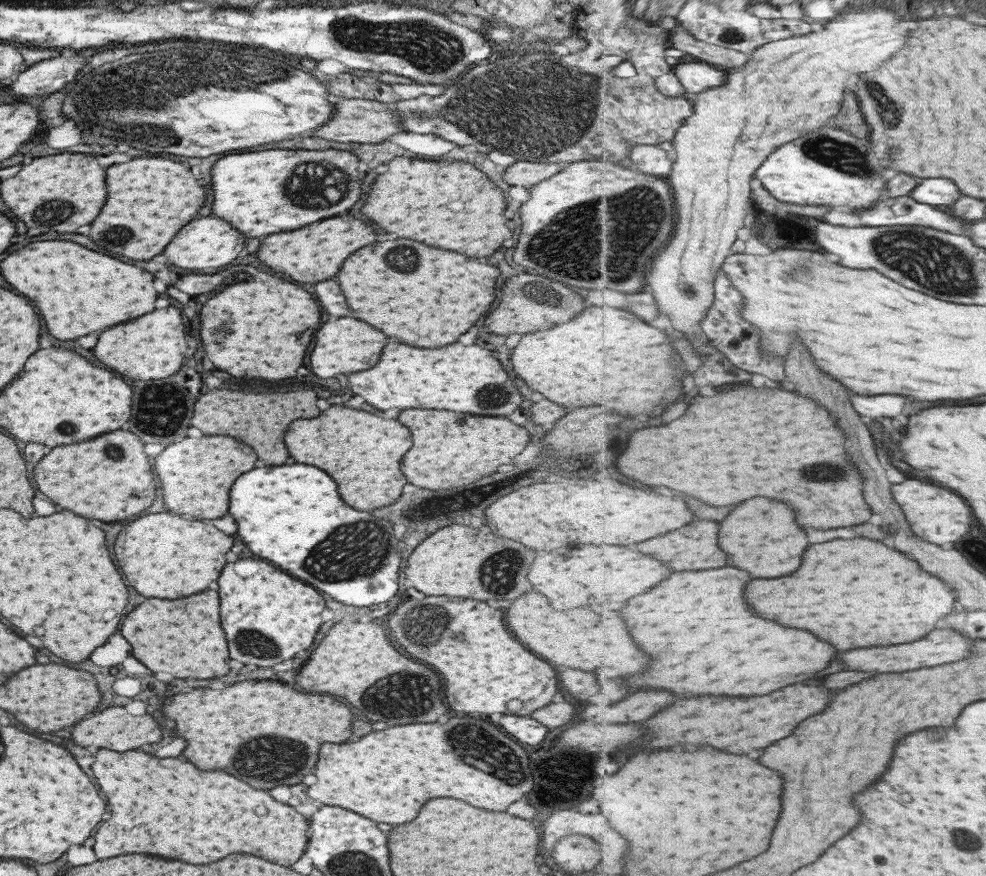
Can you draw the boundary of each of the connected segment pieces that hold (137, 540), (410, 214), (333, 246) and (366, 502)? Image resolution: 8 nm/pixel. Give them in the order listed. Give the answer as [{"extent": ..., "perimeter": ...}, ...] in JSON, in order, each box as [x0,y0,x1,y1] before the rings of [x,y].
[{"extent":[113,512,231,598],"perimeter":[[[167,512],[147,514],[125,524],[115,542],[113,556],[127,584],[145,598],[181,598],[207,590],[225,564],[225,552],[231,548],[231,536],[197,520],[183,520]]]},{"extent":[361,156,511,258],"perimeter":[[[397,156],[387,164],[387,172],[379,174],[369,186],[369,194],[365,198],[365,204],[361,206],[361,214],[381,226],[385,232],[395,234],[397,238],[411,238],[427,246],[437,246],[443,250],[461,252],[471,258],[481,258],[489,256],[493,248],[499,248],[501,242],[511,236],[511,232],[503,226],[503,208],[505,206],[501,190],[493,186],[479,170],[475,170],[471,178],[471,164],[467,162],[427,162]]]},{"extent":[255,216,375,282],"perimeter":[[[335,216],[335,218],[327,218],[327,222],[325,220],[315,222],[315,224],[299,228],[299,230],[271,234],[271,236],[263,238],[263,246],[259,244],[255,256],[259,262],[263,262],[263,266],[285,274],[291,280],[319,282],[319,280],[333,278],[335,272],[339,270],[339,266],[343,264],[343,260],[351,252],[355,252],[357,248],[363,248],[371,242],[375,242],[375,234],[371,232],[369,226],[365,226],[363,222],[353,220],[349,216],[343,216],[343,218]]]},{"extent":[285,406,411,510],"perimeter":[[[329,406],[313,420],[291,422],[285,432],[285,448],[295,462],[307,462],[309,466],[319,466],[323,472],[327,472],[335,480],[341,500],[347,500],[347,506],[355,510],[373,510],[387,506],[399,498],[401,486],[405,484],[405,478],[399,472],[399,460],[411,448],[411,436],[409,430],[401,426],[397,420],[385,420],[363,410]]]}]

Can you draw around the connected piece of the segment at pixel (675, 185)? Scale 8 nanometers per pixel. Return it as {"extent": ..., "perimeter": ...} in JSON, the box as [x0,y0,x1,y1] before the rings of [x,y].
{"extent":[647,4,909,336],"perimeter":[[[883,4],[852,10],[822,27],[817,27],[810,34],[760,46],[739,71],[728,71],[727,84],[696,95],[693,116],[677,128],[677,134],[670,145],[675,150],[676,159],[668,181],[674,190],[679,224],[667,250],[663,250],[653,260],[647,274],[647,284],[651,286],[651,291],[659,302],[659,312],[671,320],[673,330],[689,336],[703,332],[701,322],[707,318],[716,302],[718,272],[731,255],[739,230],[745,226],[743,222],[749,214],[747,208],[753,206],[749,198],[752,196],[751,176],[755,174],[755,170],[779,146],[832,124],[831,118],[841,112],[847,90],[845,84],[851,80],[851,76],[879,68],[909,42],[909,30],[897,30],[903,22],[905,18],[901,14],[889,10]]]}

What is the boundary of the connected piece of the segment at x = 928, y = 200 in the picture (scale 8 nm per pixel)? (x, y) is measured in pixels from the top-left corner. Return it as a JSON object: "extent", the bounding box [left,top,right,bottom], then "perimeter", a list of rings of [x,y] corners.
{"extent":[908,178,961,208],"perimeter":[[[927,178],[921,186],[918,182],[908,195],[917,202],[941,208],[949,208],[961,198],[957,184],[947,178]]]}

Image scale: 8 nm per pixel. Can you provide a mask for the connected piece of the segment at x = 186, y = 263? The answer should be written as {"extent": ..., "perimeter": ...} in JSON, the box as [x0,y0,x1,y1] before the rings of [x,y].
{"extent":[163,218,243,270],"perimeter":[[[199,218],[183,226],[179,234],[171,238],[171,242],[165,246],[163,256],[167,258],[167,264],[177,264],[181,268],[189,270],[203,270],[203,268],[221,268],[227,262],[235,260],[237,254],[243,248],[243,236],[235,232],[227,222],[219,218]]]}

